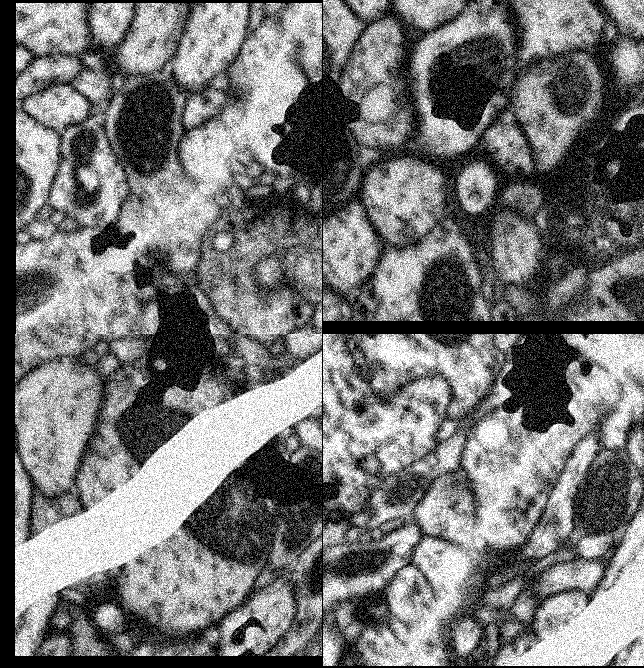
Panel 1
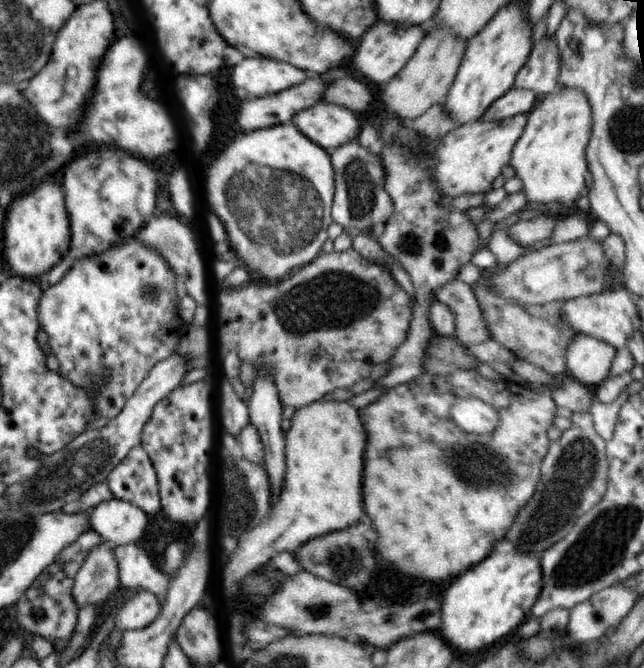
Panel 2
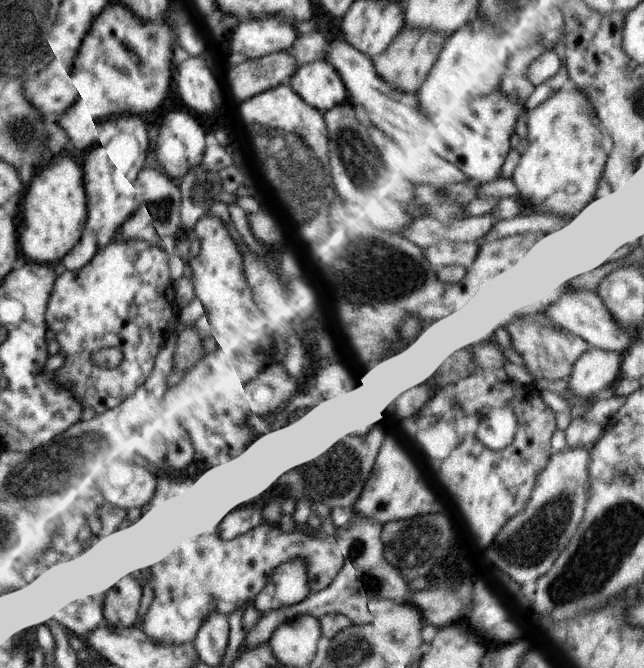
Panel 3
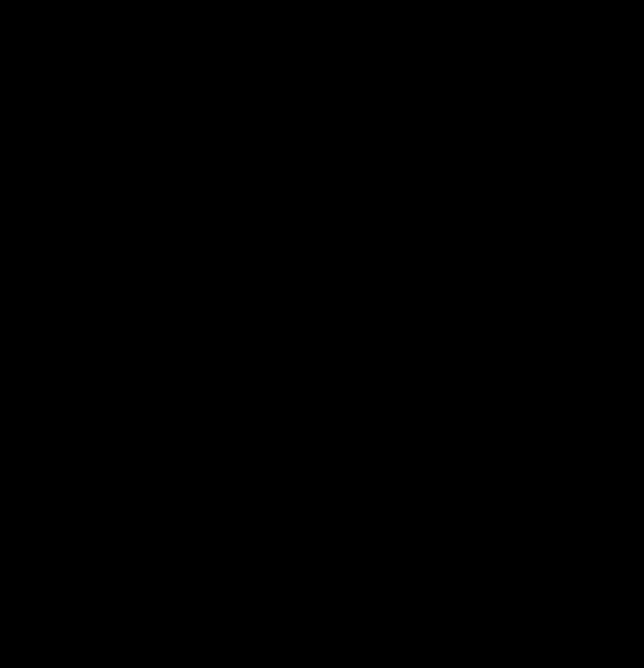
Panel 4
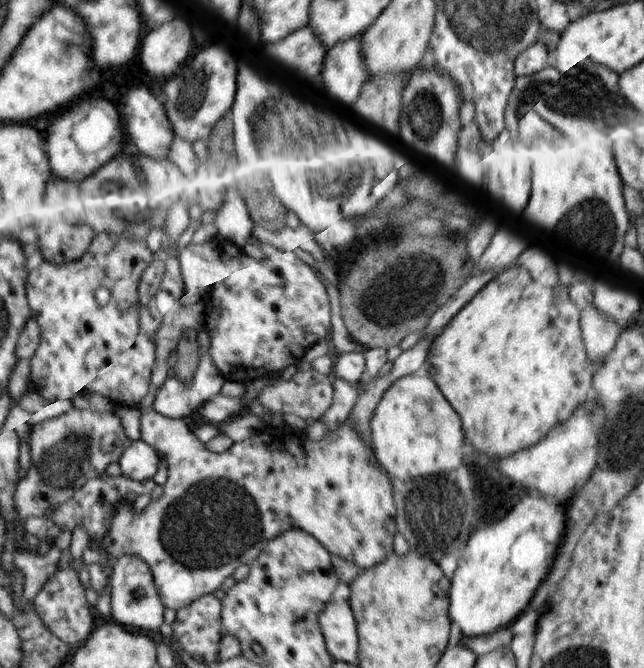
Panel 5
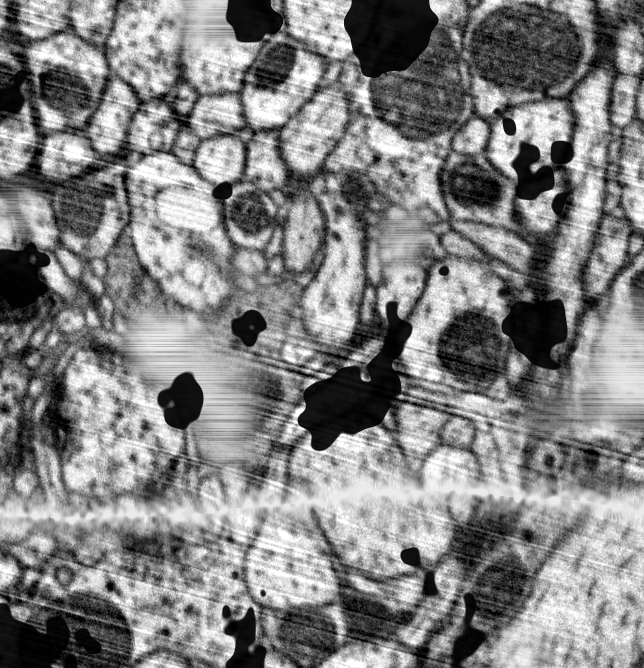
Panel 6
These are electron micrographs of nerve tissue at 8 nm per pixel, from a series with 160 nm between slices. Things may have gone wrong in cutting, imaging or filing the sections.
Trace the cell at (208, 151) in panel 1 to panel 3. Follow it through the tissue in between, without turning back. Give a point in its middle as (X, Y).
(475, 134)

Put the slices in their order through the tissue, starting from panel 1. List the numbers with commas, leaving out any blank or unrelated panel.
1, 2, 3, 5, 6

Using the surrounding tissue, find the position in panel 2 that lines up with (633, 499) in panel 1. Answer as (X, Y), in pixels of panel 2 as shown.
(257, 499)

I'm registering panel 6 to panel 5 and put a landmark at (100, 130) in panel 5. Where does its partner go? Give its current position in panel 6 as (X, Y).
(14, 231)

